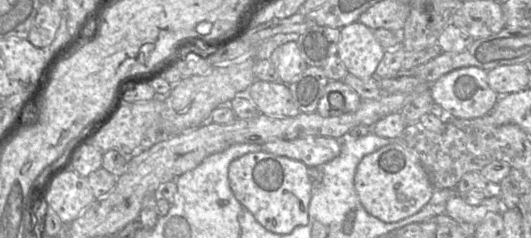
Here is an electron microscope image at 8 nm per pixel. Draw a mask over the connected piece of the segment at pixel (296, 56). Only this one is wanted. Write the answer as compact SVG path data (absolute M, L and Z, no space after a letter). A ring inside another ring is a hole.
M296 41L286 42L275 48L269 56L279 80L283 83L291 83L307 67L302 58Z

